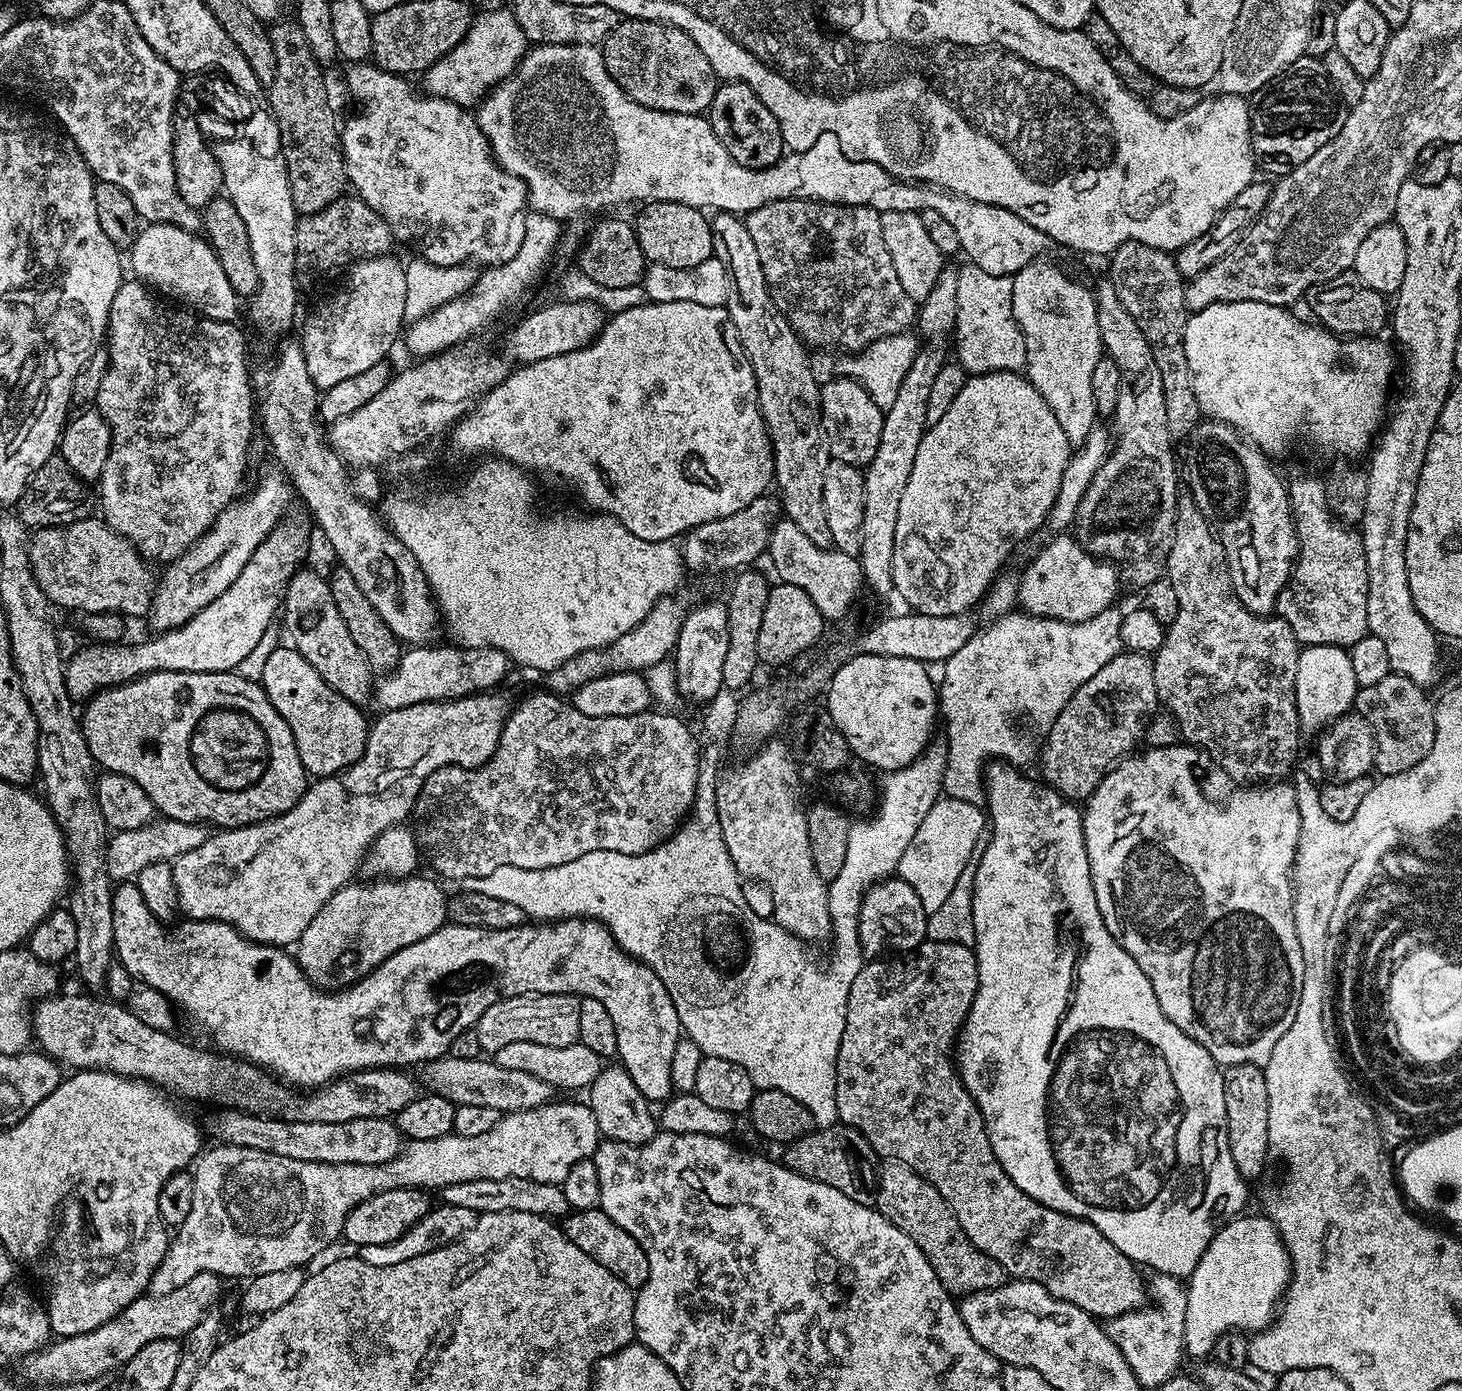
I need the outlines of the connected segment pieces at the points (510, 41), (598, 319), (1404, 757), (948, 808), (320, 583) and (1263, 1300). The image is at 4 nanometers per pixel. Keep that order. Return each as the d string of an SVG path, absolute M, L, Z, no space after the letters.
M492 8L481 16L479 13L473 19L466 38L462 38L454 50L447 52L438 62L434 62L434 66L428 68L427 95L443 96L445 100L471 109L479 105L500 81L508 79L516 71L529 47L530 41L516 21L515 11Z
M558 300L522 319L508 338L508 348L520 364L532 364L558 354L572 353L596 339L606 323L606 314L596 301Z
M1395 674L1357 691L1354 708L1372 727L1376 743L1374 768L1377 773L1380 771L1381 777L1402 774L1418 766L1418 762L1430 754L1436 733L1436 709L1424 692L1427 691L1421 685L1410 682L1410 678Z
M941 796L930 808L916 835L897 866L899 879L913 886L919 901L928 913L943 905L959 878L976 840L983 837L988 824L985 811L974 803Z
M308 568L308 576L296 578L296 584L289 581L292 592L286 592L282 603L282 618L292 638L293 647L316 670L320 677L336 692L342 694L356 707L365 707L365 703L373 699L373 685L375 683L374 670L370 666L366 654L358 647L351 637L338 608L334 603L333 592L328 580L321 577L319 571Z
M1241 1214L1221 1223L1212 1235L1210 1246L1206 1246L1202 1258L1198 1258L1198 1266L1194 1266L1192 1275L1187 1277L1184 1350L1189 1357L1207 1357L1218 1338L1227 1332L1261 1332L1272 1323L1277 1315L1278 1305L1288 1290L1288 1282L1292 1278L1292 1259L1288 1256L1288 1247L1282 1242L1278 1230L1267 1215L1248 1215Z

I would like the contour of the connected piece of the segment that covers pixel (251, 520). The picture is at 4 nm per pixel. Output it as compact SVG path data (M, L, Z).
M275 471L266 473L248 497L245 495L243 499L233 500L222 510L222 514L212 523L212 528L197 544L190 546L190 550L186 550L177 560L163 569L164 577L162 575L159 577L156 592L152 596L152 608L146 617L146 623L153 628L153 633L159 634L181 627L184 623L190 622L204 607L210 606L238 578L242 568L250 561L263 540L285 519L284 507L294 500L294 489L283 471Z

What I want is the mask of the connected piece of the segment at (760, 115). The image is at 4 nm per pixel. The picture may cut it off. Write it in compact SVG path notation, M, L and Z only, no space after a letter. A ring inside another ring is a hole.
M741 80L721 83L714 94L714 102L708 107L706 118L722 146L738 162L747 168L769 168L785 155L786 145L778 118L758 98L758 94Z

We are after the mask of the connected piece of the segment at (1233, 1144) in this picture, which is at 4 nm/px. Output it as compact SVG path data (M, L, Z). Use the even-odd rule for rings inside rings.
M1230 1064L1223 1069L1223 1074L1230 1158L1234 1158L1240 1177L1246 1182L1253 1182L1263 1174L1270 1153L1270 1098L1266 1094L1264 1070L1259 1064Z

